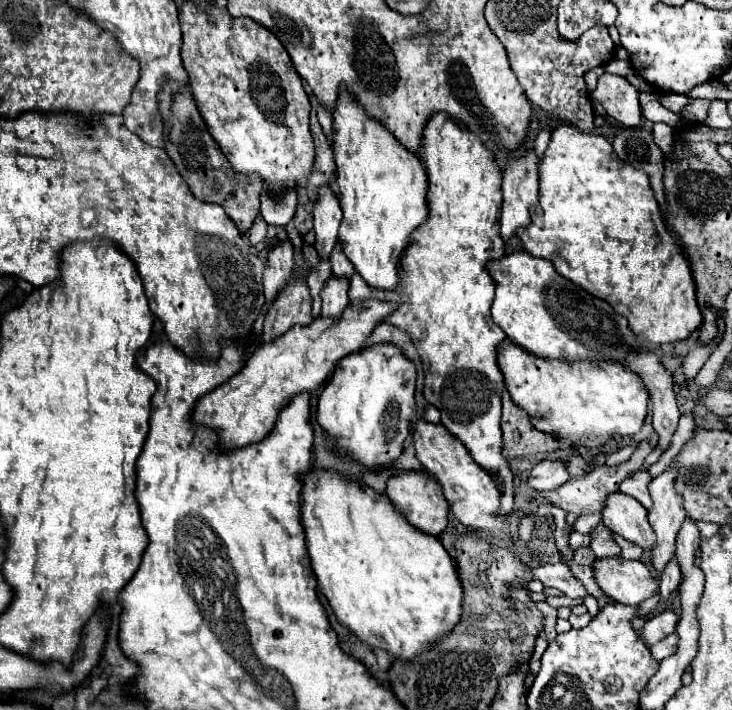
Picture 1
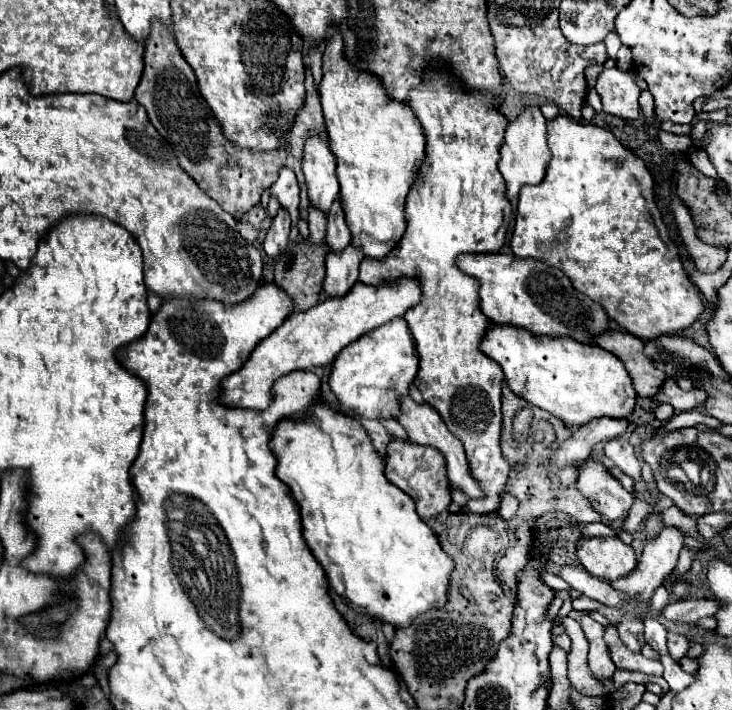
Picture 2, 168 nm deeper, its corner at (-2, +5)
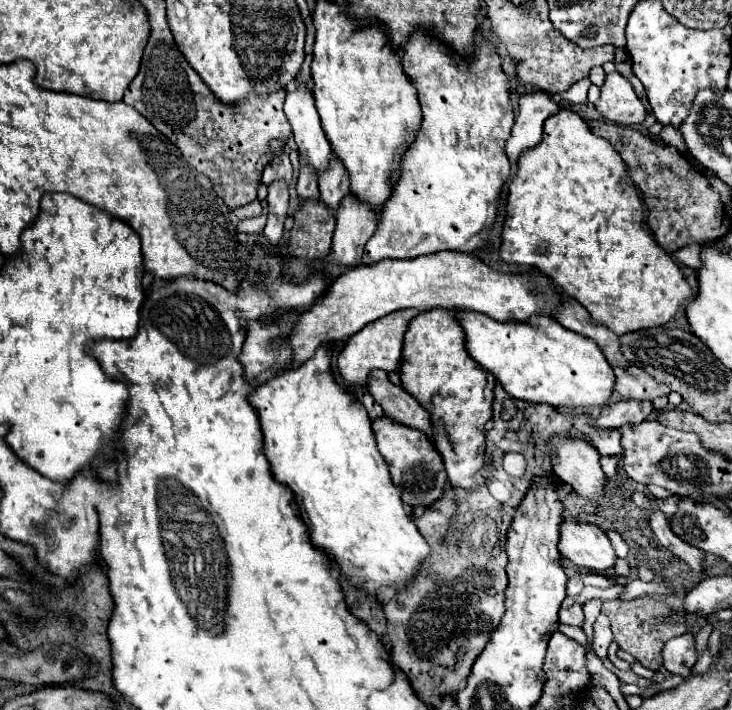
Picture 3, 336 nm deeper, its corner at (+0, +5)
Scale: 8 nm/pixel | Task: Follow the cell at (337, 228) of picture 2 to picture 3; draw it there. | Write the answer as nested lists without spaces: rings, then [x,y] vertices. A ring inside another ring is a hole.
[[[332,157],[332,169],[328,169],[328,173],[324,173],[324,177],[320,177],[318,187],[320,187],[320,201],[336,217],[336,213],[340,209],[340,201],[350,195],[348,175],[346,175],[344,165],[340,165],[338,157]]]

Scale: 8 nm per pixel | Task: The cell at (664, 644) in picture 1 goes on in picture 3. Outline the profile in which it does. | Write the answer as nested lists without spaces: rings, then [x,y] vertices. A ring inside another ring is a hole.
[[[680,635],[680,637],[672,637],[664,643],[664,667],[680,677],[688,677],[694,663],[696,663],[696,647],[694,647],[694,637]]]

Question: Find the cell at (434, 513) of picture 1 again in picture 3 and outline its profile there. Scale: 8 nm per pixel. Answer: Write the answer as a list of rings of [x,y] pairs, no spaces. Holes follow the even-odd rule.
[[[388,417],[372,421],[372,429],[378,441],[378,451],[388,463],[392,483],[402,491],[402,501],[410,507],[430,507],[436,503],[444,495],[448,479],[444,461],[434,443],[430,443],[418,429],[404,429],[404,425],[396,425],[396,421]]]

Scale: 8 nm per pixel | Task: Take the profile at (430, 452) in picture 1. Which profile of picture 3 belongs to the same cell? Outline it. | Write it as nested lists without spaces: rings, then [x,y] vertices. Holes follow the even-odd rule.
[[[372,371],[368,391],[374,397],[374,401],[384,409],[386,417],[390,417],[392,421],[396,421],[400,425],[416,427],[422,433],[426,433],[426,437],[430,441],[434,441],[436,435],[434,435],[430,413],[410,393],[406,393],[402,387],[394,385],[386,373]]]

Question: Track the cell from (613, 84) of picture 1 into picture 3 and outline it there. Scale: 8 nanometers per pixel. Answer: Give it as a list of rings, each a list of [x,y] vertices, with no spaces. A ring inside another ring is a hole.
[[[618,71],[606,75],[606,81],[600,87],[600,99],[596,101],[596,109],[604,119],[624,125],[642,123],[646,117],[646,109],[634,93],[630,81]]]

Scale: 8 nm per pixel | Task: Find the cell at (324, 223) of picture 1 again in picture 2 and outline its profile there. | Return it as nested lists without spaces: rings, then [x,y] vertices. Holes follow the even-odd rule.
[[[318,133],[310,135],[304,143],[302,171],[306,175],[310,203],[328,213],[340,187],[336,179],[336,157],[332,155],[326,139]]]

